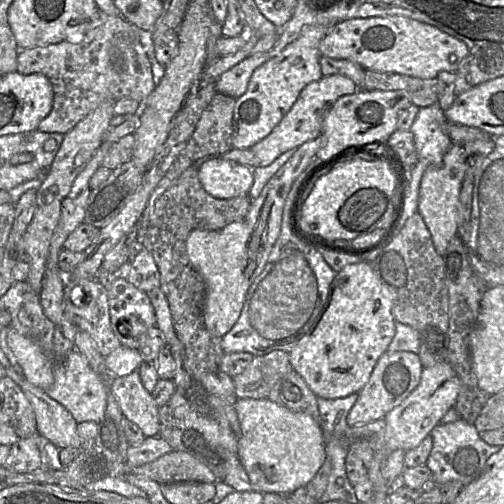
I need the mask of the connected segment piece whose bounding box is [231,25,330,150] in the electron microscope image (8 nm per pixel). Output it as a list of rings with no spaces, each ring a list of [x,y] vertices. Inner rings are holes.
[[[321,25],[304,27],[299,37],[287,45],[281,53],[254,70],[247,90],[235,102],[231,136],[232,148],[251,149],[252,146],[268,136],[292,108],[302,89],[323,77],[318,45],[329,29],[330,26]]]

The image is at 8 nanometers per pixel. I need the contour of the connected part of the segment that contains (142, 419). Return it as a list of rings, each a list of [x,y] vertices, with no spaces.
[[[137,370],[126,376],[116,376],[110,385],[110,391],[123,417],[136,424],[145,437],[159,436],[159,407],[143,386]]]

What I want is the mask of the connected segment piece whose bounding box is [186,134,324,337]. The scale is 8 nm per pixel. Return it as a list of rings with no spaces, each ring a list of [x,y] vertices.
[[[324,136],[299,146],[293,156],[274,174],[260,195],[251,200],[247,215],[221,230],[193,230],[186,240],[186,252],[194,269],[206,285],[203,320],[206,329],[216,337],[223,337],[237,322],[250,285],[262,272],[268,256],[280,234],[287,196],[293,183],[316,157]]]

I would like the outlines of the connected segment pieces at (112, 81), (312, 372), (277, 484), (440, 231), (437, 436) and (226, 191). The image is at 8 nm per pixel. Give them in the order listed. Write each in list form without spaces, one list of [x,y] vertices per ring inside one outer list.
[[[100,13],[100,24],[77,40],[47,46],[19,49],[17,71],[23,75],[41,73],[53,87],[53,106],[38,129],[66,134],[89,112],[105,100],[128,97],[141,105],[153,92],[157,79],[135,35],[139,31],[122,16]]]
[[[372,264],[346,265],[336,272],[314,323],[289,352],[290,362],[317,397],[343,398],[362,390],[395,331],[389,293]]]
[[[238,398],[235,409],[241,427],[238,458],[247,472],[253,487],[252,491],[288,495],[306,486],[315,477],[327,456],[323,430],[320,423],[311,415],[289,410],[269,398]]]
[[[452,143],[441,163],[429,166],[421,178],[418,212],[430,232],[436,252],[440,256],[445,254],[451,239],[458,234],[459,195],[464,175],[464,149],[461,145]]]
[[[463,419],[447,424],[437,424],[429,434],[433,445],[425,465],[432,471],[433,481],[443,485],[450,481],[459,481],[463,486],[475,481],[483,472],[486,461],[501,446],[492,446],[484,442],[474,424]]]
[[[213,157],[198,166],[198,177],[204,190],[217,199],[247,196],[254,182],[250,167]]]

